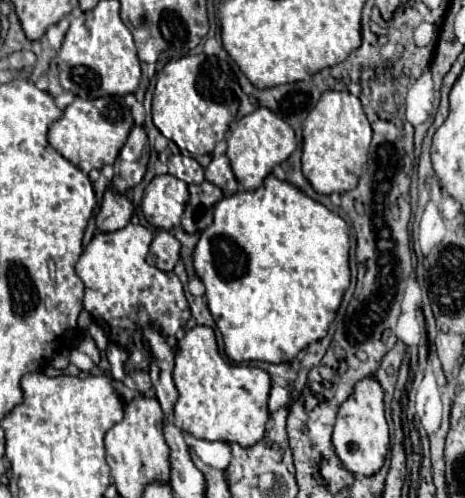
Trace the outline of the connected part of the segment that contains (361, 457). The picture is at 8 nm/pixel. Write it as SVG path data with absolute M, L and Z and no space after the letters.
M375 378L357 382L355 392L341 404L333 430L333 450L341 466L355 476L373 476L389 452L389 426L383 412L383 390Z

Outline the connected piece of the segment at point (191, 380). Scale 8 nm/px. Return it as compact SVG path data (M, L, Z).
M195 326L187 330L187 334L177 342L175 348L175 370L173 382L179 390L179 400L175 402L175 424L179 430L189 432L201 440L223 440L235 442L241 446L253 446L265 436L265 426L269 420L267 398L271 388L271 378L265 370L252 365L229 364L219 356L217 341L213 328L209 326Z

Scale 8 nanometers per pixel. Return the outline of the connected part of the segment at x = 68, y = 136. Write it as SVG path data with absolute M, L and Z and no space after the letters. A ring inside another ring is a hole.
M103 96L95 100L75 98L63 112L63 116L49 128L49 144L71 164L83 172L93 168L101 170L105 164L113 164L119 150L123 148L129 130L133 126L133 116L129 106L121 96Z

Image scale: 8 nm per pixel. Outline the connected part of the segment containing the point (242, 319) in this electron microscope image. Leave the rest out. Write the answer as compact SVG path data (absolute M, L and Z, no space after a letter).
M267 176L265 184L259 188L259 192L237 192L233 196L225 196L221 202L215 204L213 224L201 232L201 238L199 238L199 242L195 246L195 252L193 252L193 266L195 266L197 276L205 284L207 306L209 306L213 318L215 318L215 324L217 324L219 332L223 334L223 344L225 344L227 358L233 360L233 362L251 362L251 360L263 360L263 362L273 362L273 364L289 362L303 348L307 348L311 342L317 342L327 334L329 324L333 322L333 318L337 314L337 308L339 308L339 304L343 300L343 294L345 294L345 290L349 286L351 274L349 274L347 224L345 224L345 220L341 216L337 216L335 212L325 208L321 202L313 202L309 196L299 192L289 182L277 180L275 176Z

